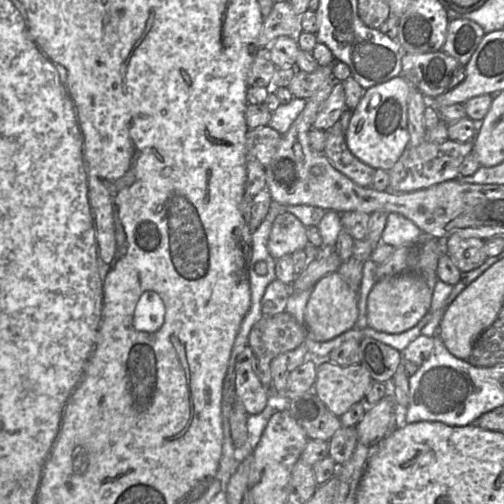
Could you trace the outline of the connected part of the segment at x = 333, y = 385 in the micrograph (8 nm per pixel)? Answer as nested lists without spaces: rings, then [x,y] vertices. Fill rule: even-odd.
[[[322,359],[318,361],[313,390],[328,410],[340,417],[354,404],[364,401],[372,382],[360,363],[341,366]]]

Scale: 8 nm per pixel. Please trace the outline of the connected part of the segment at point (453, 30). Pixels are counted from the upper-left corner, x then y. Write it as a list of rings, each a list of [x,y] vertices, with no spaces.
[[[451,19],[441,51],[466,66],[485,34],[482,27],[474,21]]]

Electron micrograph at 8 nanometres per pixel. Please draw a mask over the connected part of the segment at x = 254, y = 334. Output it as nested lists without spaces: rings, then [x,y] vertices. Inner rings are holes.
[[[286,311],[272,316],[263,315],[252,326],[248,346],[254,353],[254,372],[271,394],[271,362],[280,354],[298,348],[306,337],[306,326],[299,324],[296,318]]]

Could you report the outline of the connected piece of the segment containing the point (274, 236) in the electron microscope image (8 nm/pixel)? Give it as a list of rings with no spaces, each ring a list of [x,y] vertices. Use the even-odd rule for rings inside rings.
[[[286,212],[278,215],[273,222],[268,251],[277,260],[303,250],[308,242],[306,226],[296,216]]]

